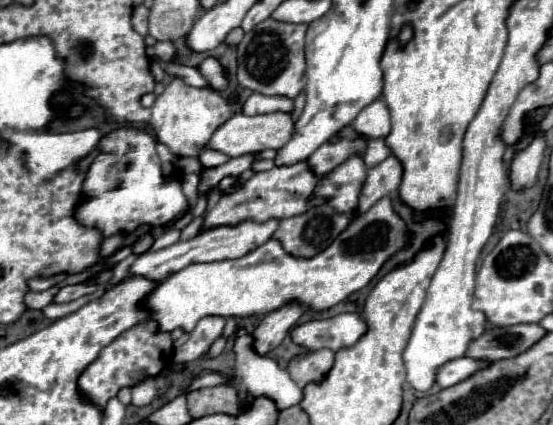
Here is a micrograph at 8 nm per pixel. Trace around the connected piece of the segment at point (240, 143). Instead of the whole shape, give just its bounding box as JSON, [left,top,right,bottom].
[206,112,294,158]

